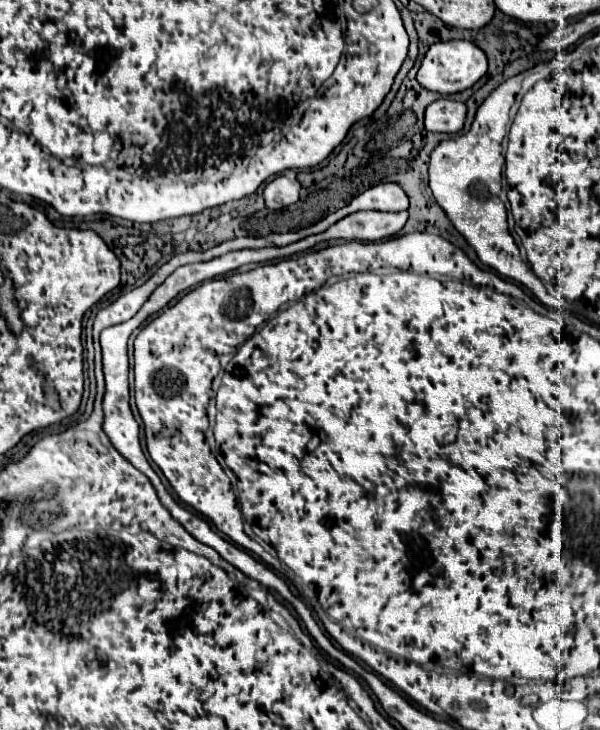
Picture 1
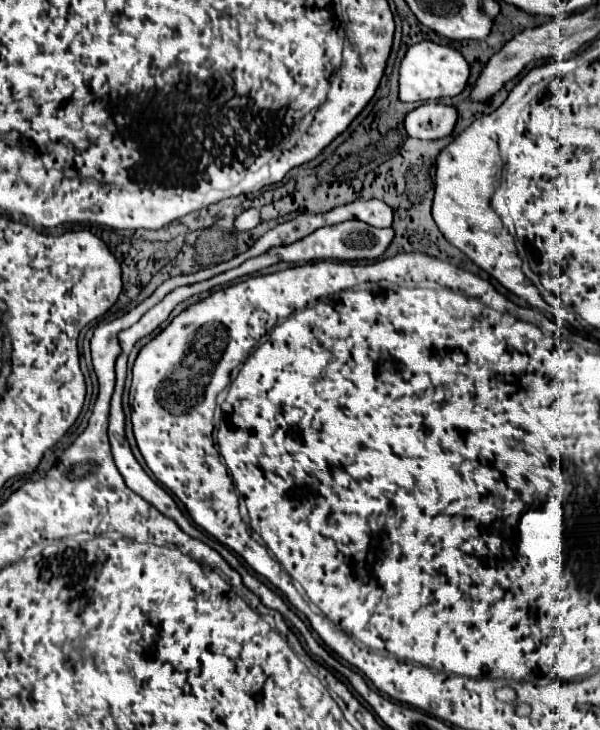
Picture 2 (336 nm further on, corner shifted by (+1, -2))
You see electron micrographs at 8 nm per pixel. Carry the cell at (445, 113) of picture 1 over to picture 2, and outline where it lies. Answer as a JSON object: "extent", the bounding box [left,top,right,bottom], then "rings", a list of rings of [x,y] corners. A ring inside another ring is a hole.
{"extent":[405,103,457,139],"rings":[[[423,103],[405,117],[409,137],[443,139],[449,137],[457,123],[457,109],[443,103]]]}

